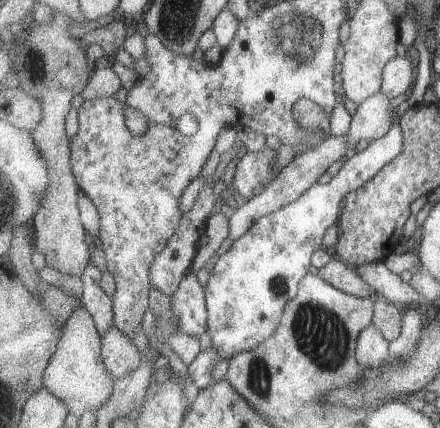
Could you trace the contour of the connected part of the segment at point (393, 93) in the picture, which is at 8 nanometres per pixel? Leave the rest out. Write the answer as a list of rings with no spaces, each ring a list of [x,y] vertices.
[[[405,56],[393,57],[383,71],[383,89],[390,99],[406,93],[414,84],[417,73],[414,72],[411,59]]]

